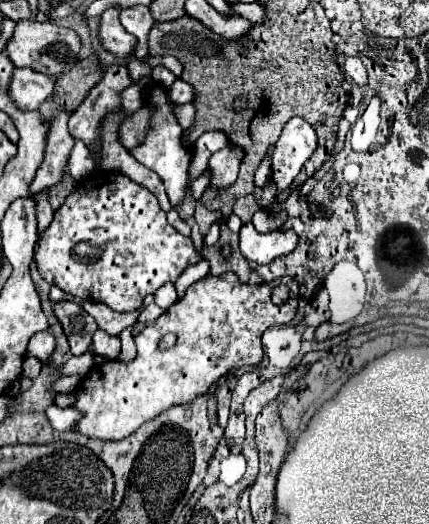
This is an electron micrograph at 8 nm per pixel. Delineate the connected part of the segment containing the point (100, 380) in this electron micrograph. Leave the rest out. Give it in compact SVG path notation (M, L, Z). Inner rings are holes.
M227 272L221 276L205 276L191 284L183 298L136 335L135 360L127 364L121 360L107 360L101 366L95 364L79 382L73 392L73 408L83 416L75 424L75 430L89 438L121 440L171 404L187 404L197 394L205 394L229 370L257 366L263 358L261 334L271 326L283 326L295 318L297 296L299 284L289 276L251 286L241 284L237 274ZM277 284L287 284L291 290L289 300L281 306L271 302L271 290ZM169 332L177 336L177 342L173 348L161 350L159 342Z

